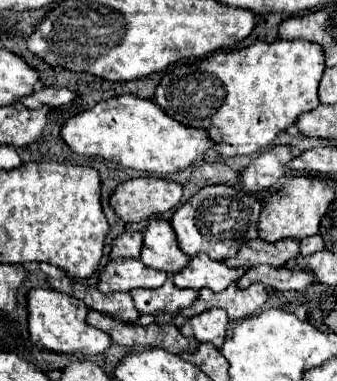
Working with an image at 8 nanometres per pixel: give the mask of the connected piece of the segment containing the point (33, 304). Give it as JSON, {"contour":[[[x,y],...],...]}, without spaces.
{"contour":[[[31,289],[27,293],[27,323],[29,339],[33,345],[55,351],[55,353],[75,353],[75,355],[99,355],[111,345],[111,337],[101,329],[85,323],[87,307],[79,299],[63,295],[53,289]]]}

